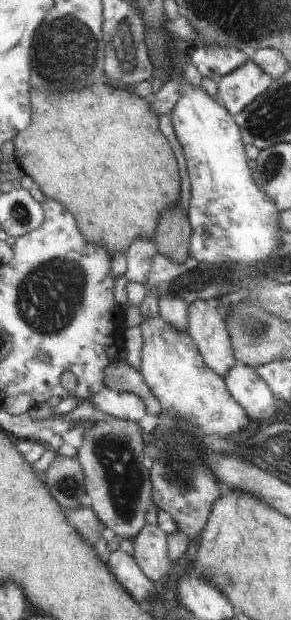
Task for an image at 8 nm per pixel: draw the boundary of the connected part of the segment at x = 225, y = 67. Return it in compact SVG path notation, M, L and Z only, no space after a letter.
M208 44L195 47L190 60L202 76L217 81L246 64L249 60L249 53L234 46Z

